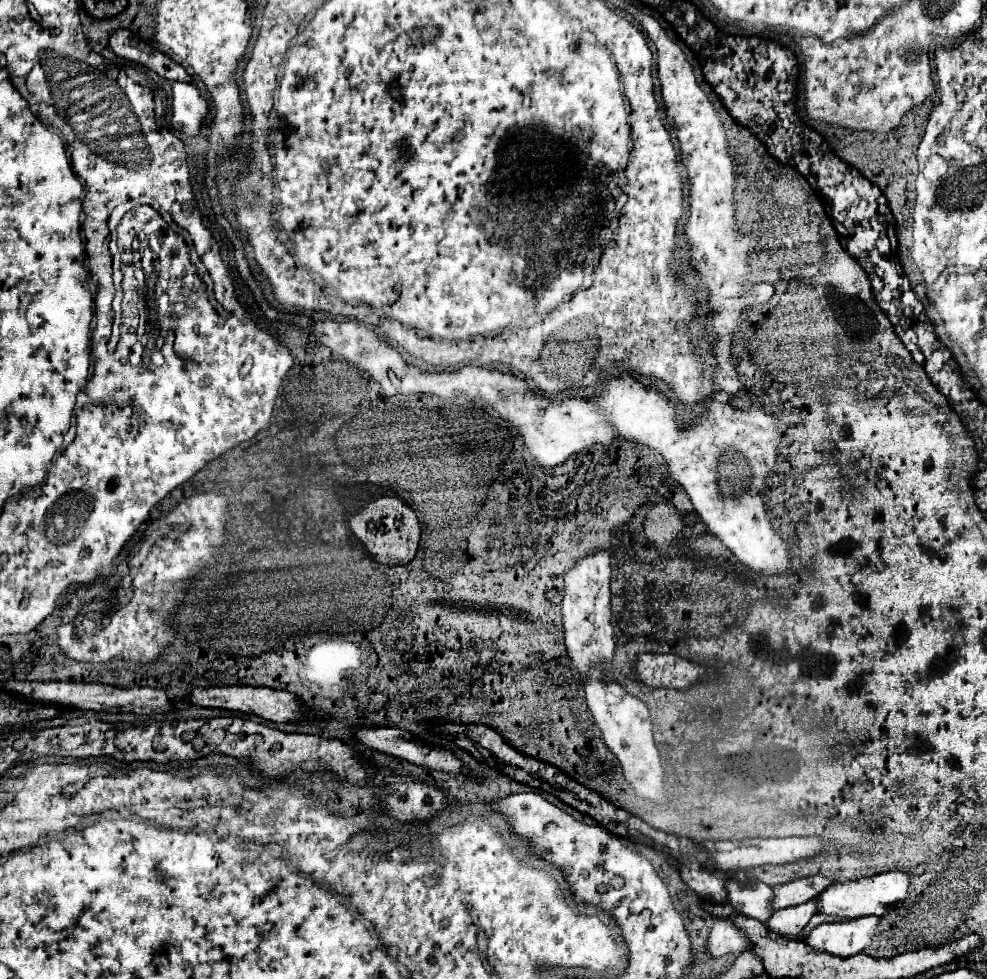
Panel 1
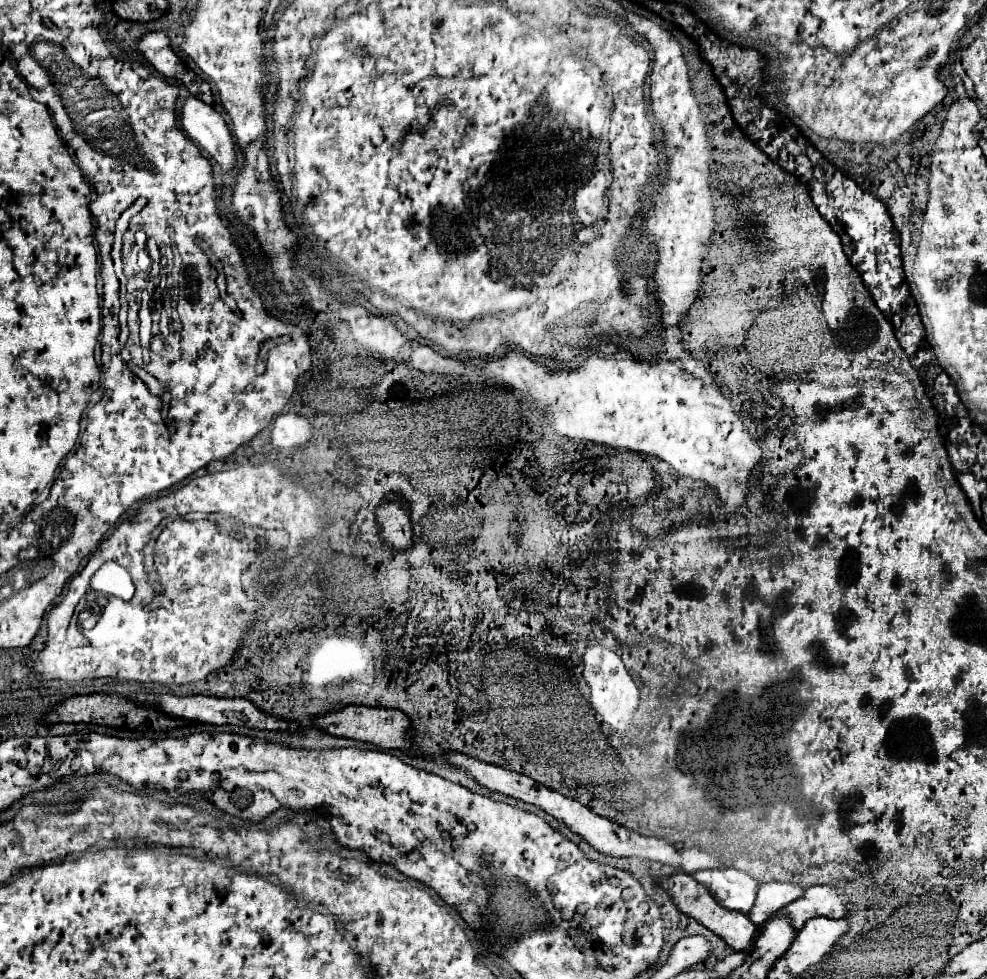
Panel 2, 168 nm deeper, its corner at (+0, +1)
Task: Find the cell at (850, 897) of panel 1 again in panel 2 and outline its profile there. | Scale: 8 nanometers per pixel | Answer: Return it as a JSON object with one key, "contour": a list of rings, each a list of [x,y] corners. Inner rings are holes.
{"contour":[[[814,885],[808,887],[804,897],[800,901],[794,901],[784,911],[792,917],[792,925],[800,929],[808,919],[812,917],[828,917],[828,919],[840,919],[850,911],[850,903],[846,901],[844,893],[838,887],[830,885]]]}

